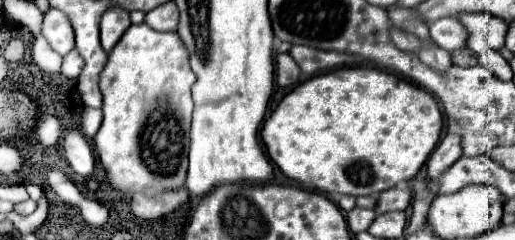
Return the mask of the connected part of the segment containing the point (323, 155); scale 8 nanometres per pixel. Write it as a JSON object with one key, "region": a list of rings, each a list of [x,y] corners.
{"region":[[[344,67],[344,69],[336,69],[336,71],[328,71],[328,73],[322,73],[322,75],[316,75],[304,83],[300,83],[294,91],[290,91],[280,103],[278,107],[274,109],[274,113],[264,121],[262,125],[262,141],[266,143],[266,151],[270,155],[270,159],[282,169],[282,173],[298,183],[310,183],[314,185],[316,189],[324,191],[324,193],[330,193],[330,191],[338,191],[342,195],[354,195],[354,197],[360,197],[360,195],[378,195],[386,189],[392,189],[396,187],[398,183],[404,183],[404,181],[410,181],[420,169],[422,165],[426,163],[426,159],[430,157],[430,153],[434,151],[438,139],[440,139],[440,131],[442,131],[442,115],[440,115],[440,109],[438,109],[438,103],[436,99],[422,87],[406,81],[406,79],[400,79],[392,73],[386,73],[386,71],[380,71],[380,69],[370,69],[370,67]]]}

